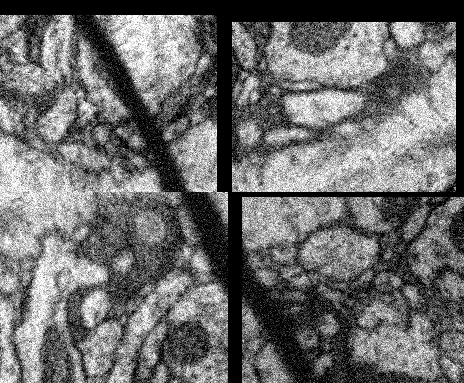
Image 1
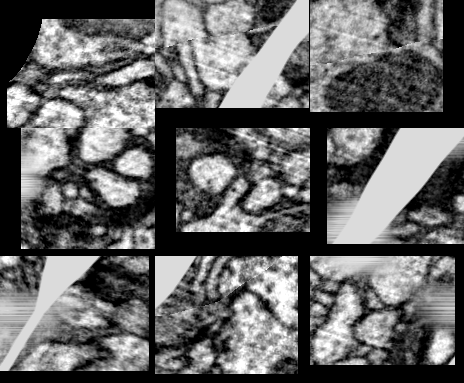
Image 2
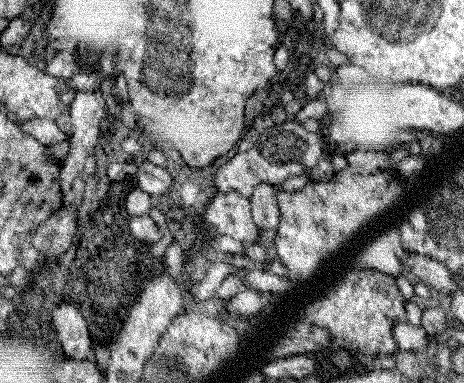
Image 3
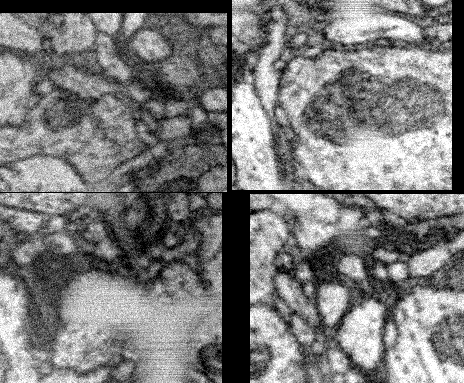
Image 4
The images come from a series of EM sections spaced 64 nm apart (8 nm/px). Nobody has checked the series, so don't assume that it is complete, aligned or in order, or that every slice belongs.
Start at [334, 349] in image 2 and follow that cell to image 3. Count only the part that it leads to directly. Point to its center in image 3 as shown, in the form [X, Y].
[318, 228]

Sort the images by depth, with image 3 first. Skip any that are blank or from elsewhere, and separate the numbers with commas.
3, 1, 4, 2

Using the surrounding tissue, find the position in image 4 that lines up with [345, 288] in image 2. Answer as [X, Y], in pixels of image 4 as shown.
[257, 288]

